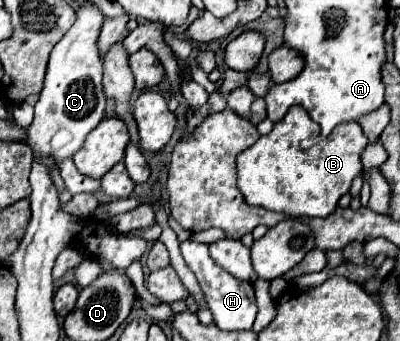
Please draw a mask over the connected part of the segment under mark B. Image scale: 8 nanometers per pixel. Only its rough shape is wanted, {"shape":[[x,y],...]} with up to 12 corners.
{"shape":[[294,105],[238,155],[248,205],[328,217],[362,175],[358,123]]}

